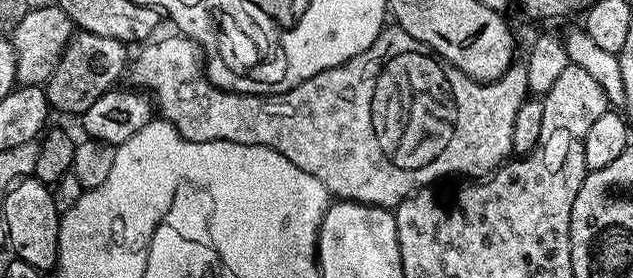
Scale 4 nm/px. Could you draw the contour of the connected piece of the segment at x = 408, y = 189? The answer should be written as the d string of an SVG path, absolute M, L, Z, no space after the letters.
M395 25L381 31L380 36L374 41L374 45L370 45L370 49L366 49L358 57L354 57L334 69L326 69L322 73L302 81L294 89L283 91L277 95L247 95L246 93L227 91L221 87L216 87L208 80L204 52L193 39L188 39L185 35L179 33L172 33L169 39L159 39L145 42L137 50L141 50L137 55L135 52L130 63L130 75L132 71L133 79L131 82L151 96L159 114L167 119L169 123L172 123L174 129L178 129L178 133L183 139L189 139L195 143L230 141L238 145L269 147L271 151L282 153L282 157L294 161L294 165L298 165L298 169L306 169L306 173L310 173L310 177L318 177L318 181L322 181L322 185L326 185L328 192L335 196L337 200L366 203L370 207L395 209L405 197L412 194L414 189L424 189L429 185L436 185L439 179L444 179L447 175L468 175L464 177L491 176L492 172L513 154L514 117L518 117L518 109L530 95L527 85L527 69L523 62L513 62L502 77L498 77L489 83L480 83L476 79L466 77L466 73L462 73L457 67L447 63L446 60L431 54L426 45L414 41L414 37L410 37L410 33L406 33L401 27Z

